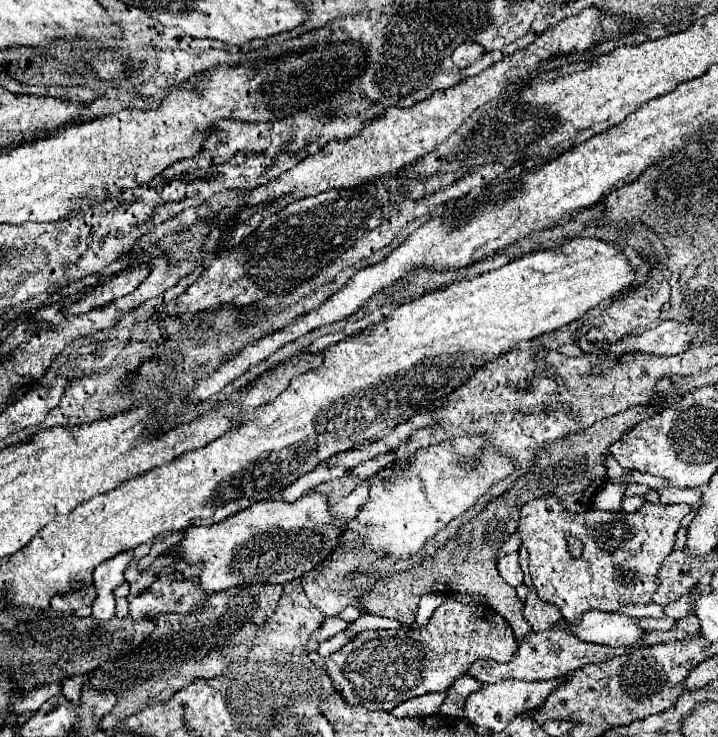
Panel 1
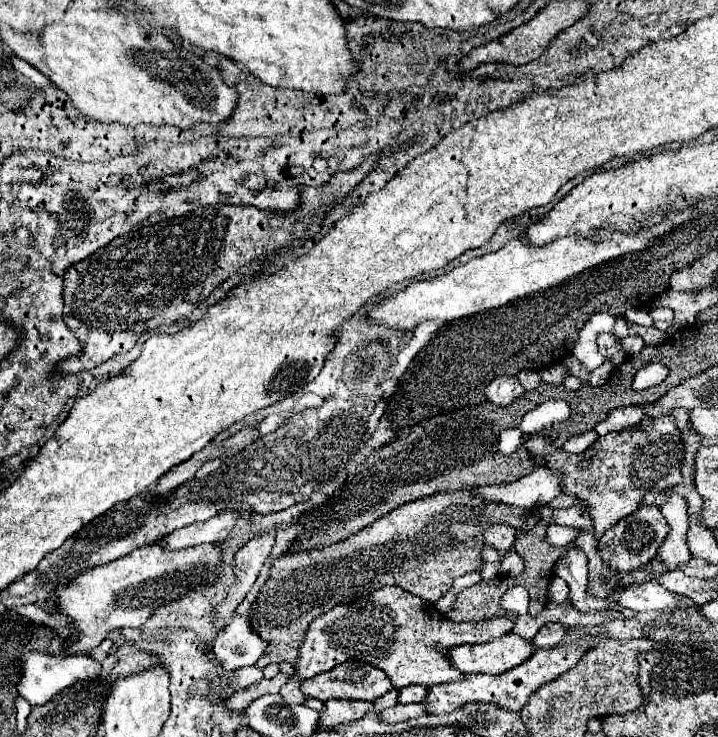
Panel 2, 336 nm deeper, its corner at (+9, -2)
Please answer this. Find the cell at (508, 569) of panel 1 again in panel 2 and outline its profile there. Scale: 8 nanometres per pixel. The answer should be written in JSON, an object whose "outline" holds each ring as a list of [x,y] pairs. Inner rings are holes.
{"outline":[[[492,525],[486,529],[486,545],[494,547],[496,551],[506,551],[512,547],[514,539],[516,539],[516,529],[508,527],[508,525]]]}

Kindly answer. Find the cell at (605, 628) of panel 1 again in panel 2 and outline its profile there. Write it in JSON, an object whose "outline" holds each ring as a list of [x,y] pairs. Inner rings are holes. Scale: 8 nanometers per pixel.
{"outline":[[[506,633],[506,637],[498,637],[498,641],[478,643],[478,645],[458,645],[448,651],[450,661],[458,667],[464,675],[470,673],[490,673],[498,675],[504,673],[536,651],[534,641],[528,641],[516,633]]]}

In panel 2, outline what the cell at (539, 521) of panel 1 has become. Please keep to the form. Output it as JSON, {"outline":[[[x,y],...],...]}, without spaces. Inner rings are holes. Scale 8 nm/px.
{"outline":[[[644,505],[642,509],[634,511],[632,515],[620,519],[616,525],[606,529],[606,533],[600,539],[596,539],[596,551],[602,557],[606,569],[612,571],[612,577],[622,577],[650,563],[656,557],[666,535],[668,535],[668,523],[660,513],[660,509],[654,505]]]}

